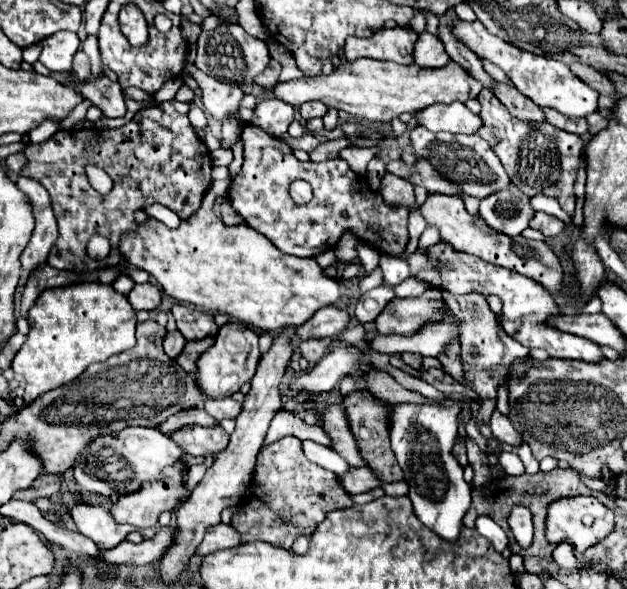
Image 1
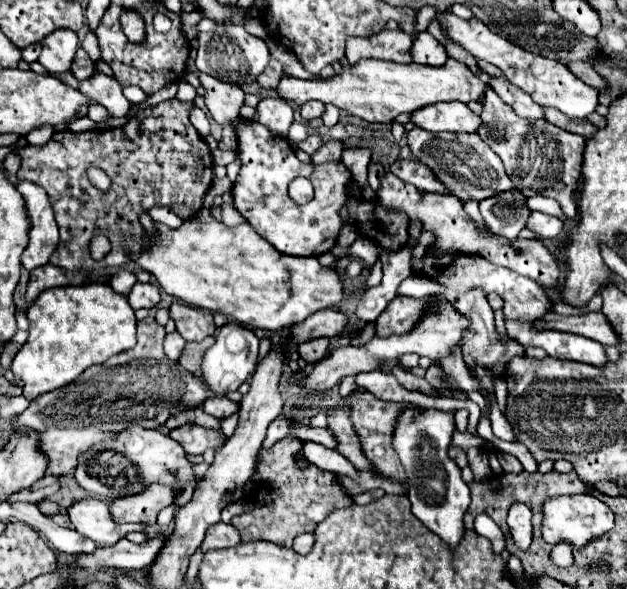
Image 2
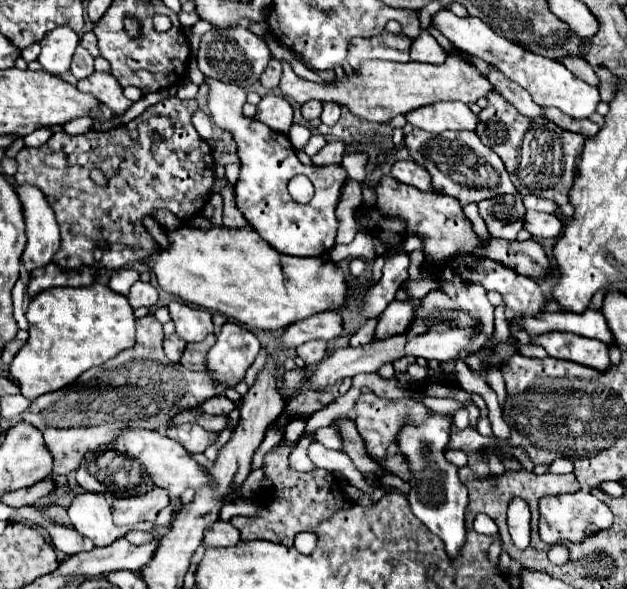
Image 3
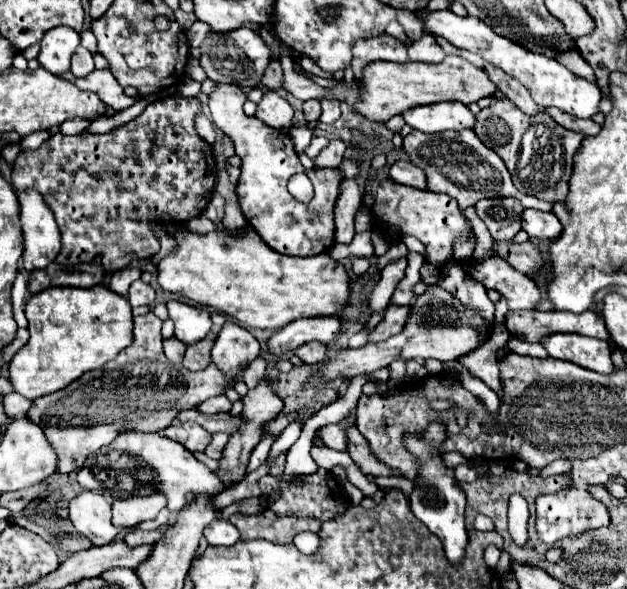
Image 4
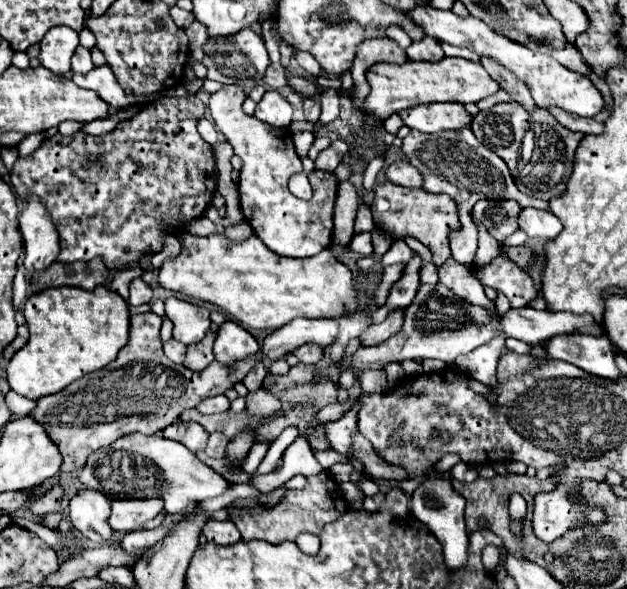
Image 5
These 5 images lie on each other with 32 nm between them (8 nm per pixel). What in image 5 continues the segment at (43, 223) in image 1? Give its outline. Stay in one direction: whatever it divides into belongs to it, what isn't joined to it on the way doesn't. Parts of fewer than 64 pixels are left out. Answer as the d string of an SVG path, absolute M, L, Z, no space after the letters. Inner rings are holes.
M30 198L28 204L22 206L20 230L22 230L24 246L26 246L24 268L30 274L48 270L60 252L58 232L46 208L36 198Z

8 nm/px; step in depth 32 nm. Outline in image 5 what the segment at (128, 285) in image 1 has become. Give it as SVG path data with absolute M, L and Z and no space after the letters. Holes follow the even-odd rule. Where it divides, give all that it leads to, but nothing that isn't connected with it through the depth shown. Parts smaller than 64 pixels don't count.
M134 266L134 268L128 268L128 270L120 270L120 272L114 274L114 278L110 282L110 288L116 290L124 300L128 300L128 284L136 276L140 276L140 266Z

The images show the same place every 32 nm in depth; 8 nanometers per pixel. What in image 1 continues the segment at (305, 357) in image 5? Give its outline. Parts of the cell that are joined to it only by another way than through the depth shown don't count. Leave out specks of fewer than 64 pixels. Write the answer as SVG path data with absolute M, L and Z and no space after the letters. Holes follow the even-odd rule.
M320 338L320 340L306 340L300 344L300 352L302 358L306 358L310 364L316 364L328 350L330 340L328 338Z

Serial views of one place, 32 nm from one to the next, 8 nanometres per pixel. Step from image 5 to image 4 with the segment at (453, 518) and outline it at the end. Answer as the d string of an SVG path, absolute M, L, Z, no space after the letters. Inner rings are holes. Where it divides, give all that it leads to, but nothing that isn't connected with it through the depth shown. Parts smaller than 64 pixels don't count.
M430 424L424 438L406 438L406 448L412 454L416 454L416 458L420 460L420 480L416 482L414 492L410 494L410 508L414 516L420 522L424 522L432 534L440 538L448 562L458 564L464 558L468 546L468 532L464 526L466 496L456 484L452 468L444 468L444 462L438 456L438 446L442 440L444 440L444 428L440 428L440 424Z

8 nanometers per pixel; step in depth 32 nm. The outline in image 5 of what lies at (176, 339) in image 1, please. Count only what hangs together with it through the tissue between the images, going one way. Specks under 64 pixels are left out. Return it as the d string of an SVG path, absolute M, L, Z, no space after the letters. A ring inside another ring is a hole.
M170 338L164 344L164 352L168 356L168 360L172 360L174 364L184 364L184 356L186 356L186 346L178 344L174 338Z

